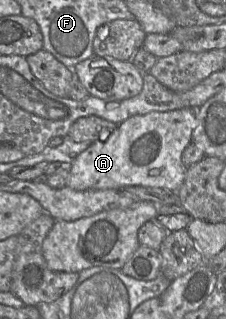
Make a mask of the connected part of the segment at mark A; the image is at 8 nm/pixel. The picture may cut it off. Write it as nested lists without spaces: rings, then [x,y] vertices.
[[[197,109],[153,111],[132,116],[112,131],[105,141],[95,140],[71,163],[68,186],[77,191],[122,190],[127,186],[159,187],[177,192],[185,178],[184,149],[192,142]]]

